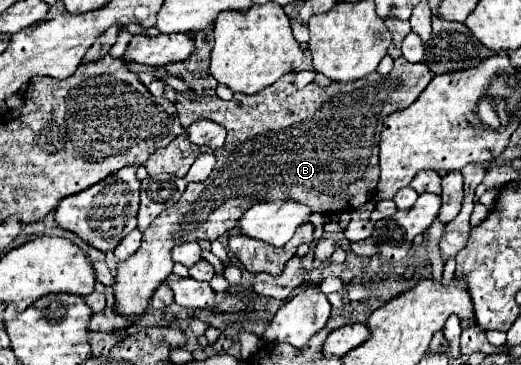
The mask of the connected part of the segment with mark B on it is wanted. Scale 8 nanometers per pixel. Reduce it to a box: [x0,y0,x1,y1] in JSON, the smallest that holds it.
[115,57,433,323]

